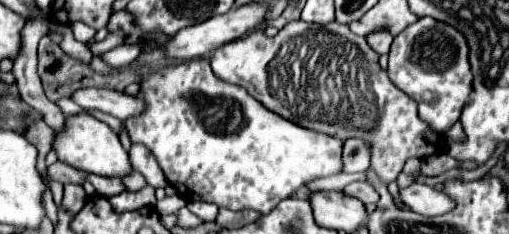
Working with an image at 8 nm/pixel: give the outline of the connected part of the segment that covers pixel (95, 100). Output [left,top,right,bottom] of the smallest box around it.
[72,88,146,122]

